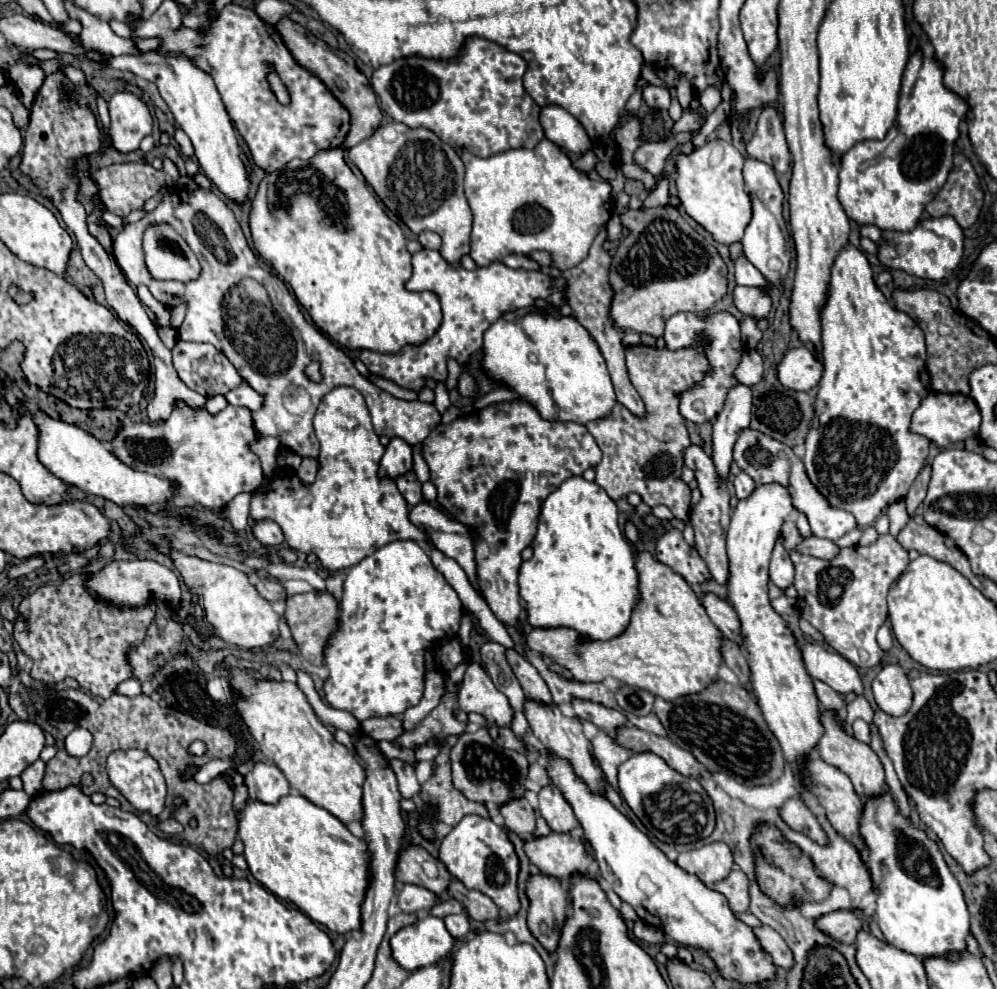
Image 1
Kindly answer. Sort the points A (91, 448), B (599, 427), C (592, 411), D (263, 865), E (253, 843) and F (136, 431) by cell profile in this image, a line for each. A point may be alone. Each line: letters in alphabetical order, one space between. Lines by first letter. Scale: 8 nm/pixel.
A
B
C
D E
F

